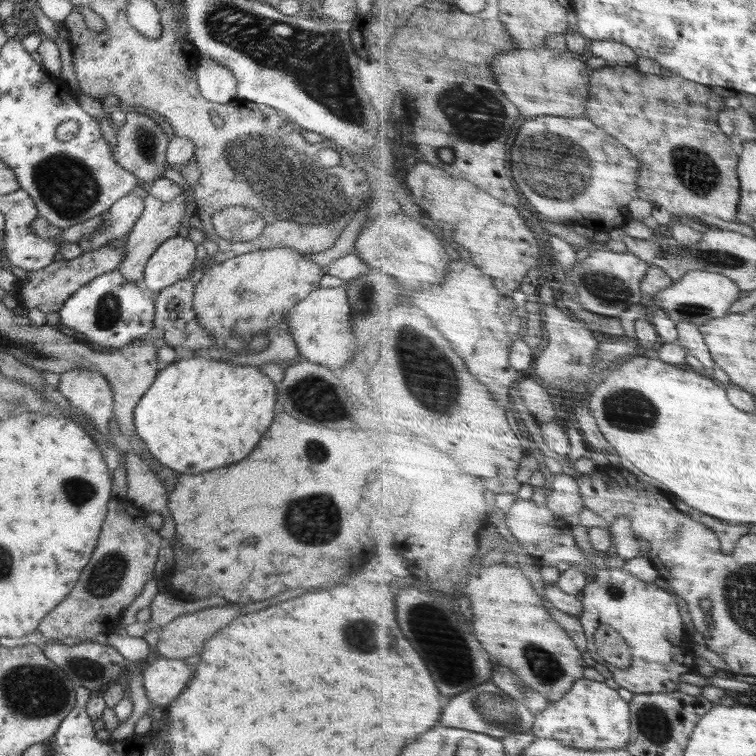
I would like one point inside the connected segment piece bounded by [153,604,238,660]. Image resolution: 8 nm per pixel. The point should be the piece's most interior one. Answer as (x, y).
(184, 636)

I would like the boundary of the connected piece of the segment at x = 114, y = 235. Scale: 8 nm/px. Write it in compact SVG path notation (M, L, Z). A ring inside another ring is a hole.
M130 194L120 198L108 210L101 214L101 224L90 235L84 235L78 246L84 253L99 250L124 238L134 227L136 220L142 215L143 201L140 197Z

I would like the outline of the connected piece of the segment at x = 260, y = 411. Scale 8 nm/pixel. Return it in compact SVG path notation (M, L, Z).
M198 356L161 365L156 379L134 409L134 427L159 462L182 475L200 474L246 458L274 420L276 384L257 366Z

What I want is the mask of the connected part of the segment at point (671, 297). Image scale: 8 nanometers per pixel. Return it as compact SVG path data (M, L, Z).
M709 270L690 271L683 279L675 281L672 286L652 296L660 303L659 308L666 310L676 325L694 324L702 327L715 319L732 314L730 308L742 296L739 284L732 277Z

